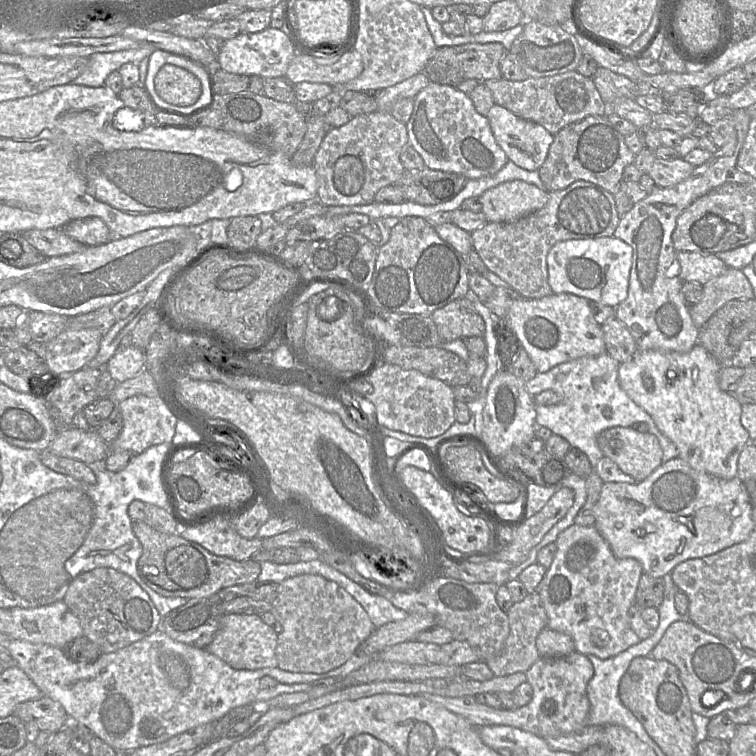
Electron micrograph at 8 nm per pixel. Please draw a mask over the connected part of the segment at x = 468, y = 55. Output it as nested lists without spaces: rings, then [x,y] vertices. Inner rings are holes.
[[[498,42],[439,47],[427,62],[423,72],[431,82],[453,87],[457,87],[458,84],[468,79],[478,81],[499,80],[502,78],[499,69],[500,61],[506,53],[505,47]]]

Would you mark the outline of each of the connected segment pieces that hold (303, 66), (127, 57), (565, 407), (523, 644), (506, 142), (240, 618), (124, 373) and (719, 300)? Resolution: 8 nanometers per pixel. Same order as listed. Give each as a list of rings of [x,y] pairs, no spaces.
[[[323,51],[318,58],[296,54],[289,63],[285,76],[293,83],[326,83],[332,87],[342,87],[355,79],[363,71],[363,63],[357,51],[334,58]]]
[[[140,48],[108,53],[96,53],[88,57],[88,65],[84,72],[72,82],[75,85],[100,87],[105,84],[107,76],[126,63],[139,64],[158,48]]]
[[[607,352],[595,357],[581,357],[559,364],[547,372],[537,373],[532,379],[525,383],[526,391],[536,396],[544,390],[552,390],[559,396],[559,404],[544,406],[535,403],[536,423],[546,427],[553,434],[566,439],[570,446],[577,448],[586,454],[594,471],[598,461],[604,457],[597,443],[598,435],[612,427],[631,427],[636,422],[644,422],[648,425],[648,432],[654,434],[663,450],[662,463],[679,457],[679,452],[675,444],[669,440],[657,428],[652,417],[640,406],[638,406],[621,388],[618,381],[618,369],[620,363],[612,358]]]
[[[538,592],[528,594],[522,601],[513,603],[507,611],[509,635],[499,655],[486,661],[495,676],[506,676],[517,672],[526,672],[539,658],[536,638],[540,631],[547,627],[547,614]]]
[[[498,104],[491,107],[486,117],[496,142],[509,160],[528,171],[541,167],[554,135],[543,126],[520,118]]]
[[[225,614],[207,650],[236,670],[257,670],[278,667],[276,657],[278,634],[258,615]]]
[[[129,345],[117,350],[105,369],[118,383],[133,378],[145,369],[145,349]]]
[[[728,267],[721,275],[703,285],[702,299],[698,304],[696,304],[690,309],[690,314],[693,323],[696,327],[700,329],[716,313],[717,310],[719,310],[727,302],[735,299],[754,299],[754,292],[749,280],[744,275],[742,270]]]

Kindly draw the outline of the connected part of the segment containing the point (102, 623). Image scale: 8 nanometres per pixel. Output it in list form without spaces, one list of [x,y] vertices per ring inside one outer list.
[[[95,568],[78,575],[69,585],[63,601],[79,619],[84,635],[102,654],[137,642],[160,629],[163,617],[140,585],[113,568]]]

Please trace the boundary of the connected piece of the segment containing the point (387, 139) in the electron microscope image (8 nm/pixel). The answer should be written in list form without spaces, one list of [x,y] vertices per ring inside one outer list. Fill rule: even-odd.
[[[389,112],[357,115],[346,124],[328,130],[313,160],[318,180],[317,200],[327,206],[373,203],[376,193],[394,184],[405,171],[400,154],[407,144],[406,124]]]

